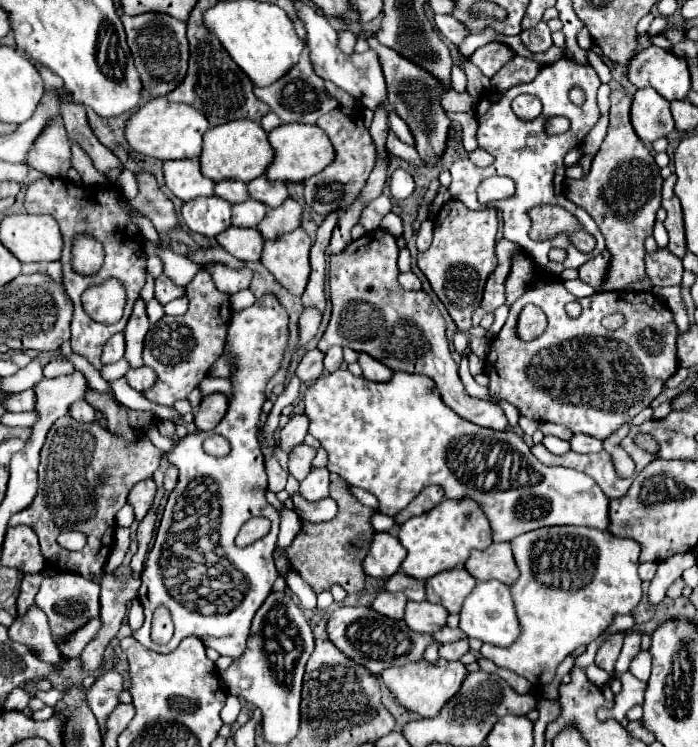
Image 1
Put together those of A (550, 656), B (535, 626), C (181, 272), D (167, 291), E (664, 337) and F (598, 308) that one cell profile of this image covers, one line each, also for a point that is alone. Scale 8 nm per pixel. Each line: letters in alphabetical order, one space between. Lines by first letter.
A B
C
D
E F

